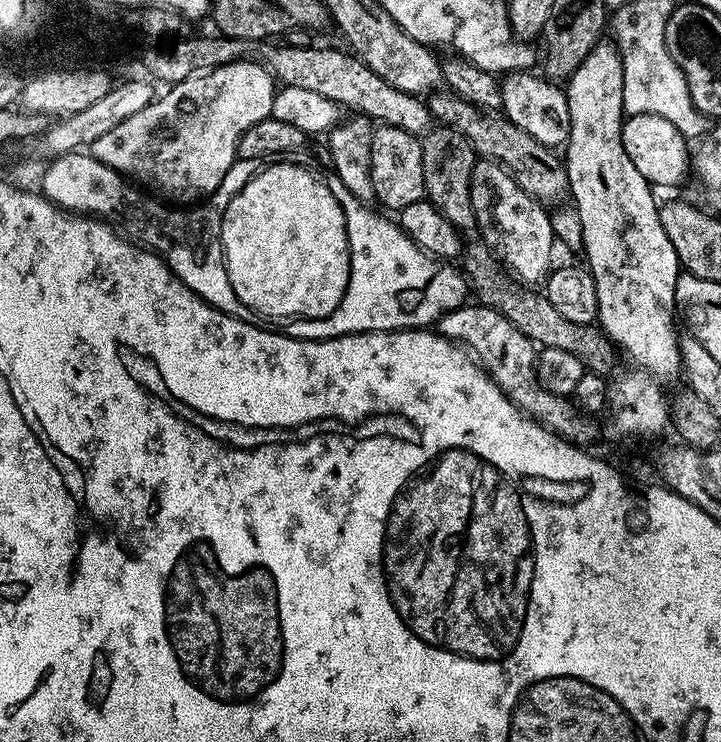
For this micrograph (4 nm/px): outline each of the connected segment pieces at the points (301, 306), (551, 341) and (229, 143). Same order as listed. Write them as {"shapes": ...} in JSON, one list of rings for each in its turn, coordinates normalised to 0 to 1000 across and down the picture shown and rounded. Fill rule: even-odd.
{"shapes":[[[[390,218],[390,221],[377,221],[373,226],[356,230],[338,249],[331,253],[322,270],[313,278],[311,292],[305,301],[305,325],[311,333],[311,363],[316,367],[316,379],[330,402],[347,418],[355,420],[356,427],[366,429],[373,426],[377,431],[398,434],[402,431],[449,431],[474,407],[480,396],[480,385],[485,375],[485,332],[483,330],[483,317],[480,315],[480,294],[477,292],[477,279],[469,272],[465,257],[454,253],[447,244],[438,239],[440,233],[431,226],[420,226],[412,221]]],[[[670,326],[655,329],[650,334],[648,330],[641,340],[642,350],[641,365],[657,399],[660,394],[659,403],[673,410],[675,415],[688,415],[698,426],[707,429],[712,439],[724,445],[724,450],[730,450],[739,465],[749,469],[791,472],[791,477],[802,481],[817,501],[843,504],[850,500],[847,496],[854,480],[857,481],[856,470],[825,435],[803,438],[782,429],[755,396],[748,392],[736,394],[739,391],[736,387],[728,385],[720,376],[706,371],[693,350]]],[[[320,81],[318,86],[237,115],[229,124],[233,125],[223,135],[216,135],[212,140],[211,136],[201,139],[191,154],[180,154],[180,159],[164,164],[164,170],[147,175],[141,186],[130,186],[125,208],[179,244],[201,255],[212,253],[214,257],[223,259],[216,260],[223,265],[234,264],[227,265],[234,271],[266,272],[261,270],[269,268],[272,259],[279,267],[287,265],[311,244],[330,214],[333,182],[347,170],[376,158],[380,104],[354,81]]]]}

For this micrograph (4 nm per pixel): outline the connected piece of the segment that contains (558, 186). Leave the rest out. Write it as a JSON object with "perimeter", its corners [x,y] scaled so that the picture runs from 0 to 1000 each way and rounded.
{"perimeter":[[[610,121],[595,128],[591,139],[595,151],[612,168],[635,175],[635,181],[648,186],[662,212],[685,216],[703,226],[721,253],[735,265],[753,275],[764,275],[763,272],[771,272],[789,260],[788,232],[775,209],[730,177],[713,170],[698,155],[673,151],[626,121]]]}

